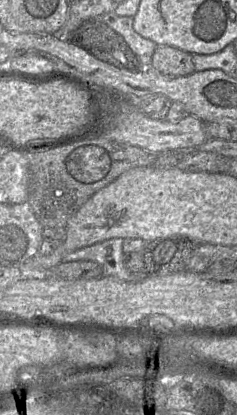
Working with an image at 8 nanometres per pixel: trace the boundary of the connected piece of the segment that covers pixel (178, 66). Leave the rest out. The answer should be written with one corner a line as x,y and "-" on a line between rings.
168,45
156,46
150,67
169,76
186,76
195,71
192,54

